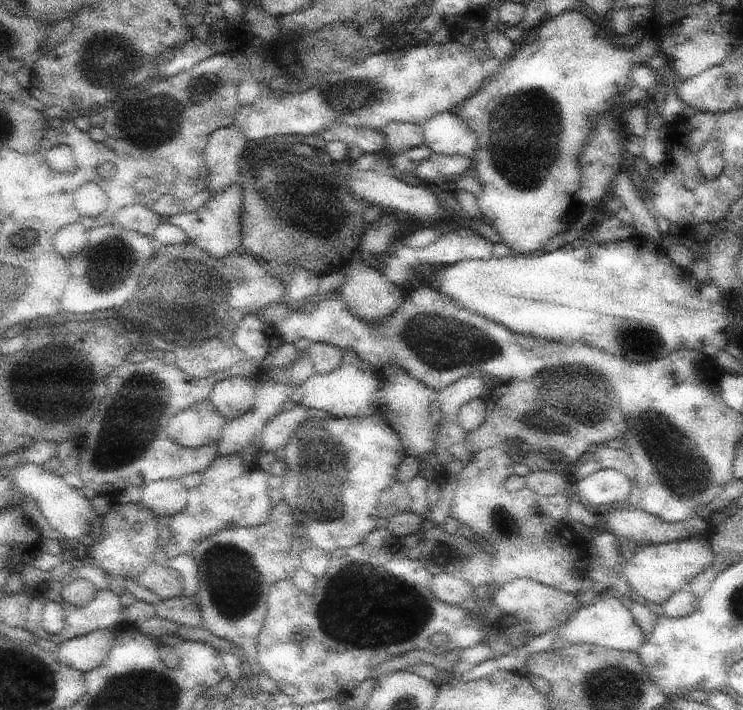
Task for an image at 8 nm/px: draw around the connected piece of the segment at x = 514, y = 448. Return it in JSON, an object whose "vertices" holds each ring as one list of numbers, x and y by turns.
{"vertices":[[562,366,540,371,529,379,514,379,502,383,484,396,487,417,484,424,473,433,468,434,470,443,478,449,498,447,504,450,514,463,527,464,532,471,558,470,564,475,566,466,574,468,593,450,596,444,604,444,614,438,622,438,628,430,626,418,620,412,618,396,612,390,608,378,588,370,586,366]]}

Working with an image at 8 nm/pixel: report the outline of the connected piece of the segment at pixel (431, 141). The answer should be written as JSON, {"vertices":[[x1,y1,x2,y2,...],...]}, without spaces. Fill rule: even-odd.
{"vertices":[[444,111,423,124,425,145,432,153,464,155,475,158,479,149,479,134,452,111]]}

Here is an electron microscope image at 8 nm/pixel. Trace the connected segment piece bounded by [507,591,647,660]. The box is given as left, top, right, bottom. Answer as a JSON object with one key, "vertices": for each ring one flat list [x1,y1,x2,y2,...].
{"vertices":[[602,591,597,595,597,602,591,606,578,608,576,612,563,626,548,631,542,636,530,639,527,644,518,646,509,652,508,656,521,656,527,658,534,653,541,653,552,648,552,644,557,639,562,639,572,645,578,643,588,643,589,645,600,645,609,649,618,649,621,651,634,651,639,653,644,646,647,638,640,630,636,619,631,610,620,602,620,599,614,595,614,592]]}

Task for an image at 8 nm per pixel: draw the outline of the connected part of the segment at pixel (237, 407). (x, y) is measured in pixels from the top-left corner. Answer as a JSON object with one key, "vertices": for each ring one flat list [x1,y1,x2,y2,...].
{"vertices":[[234,375,216,384,210,399,216,410,231,421,244,416,254,406,256,397,255,382]]}

